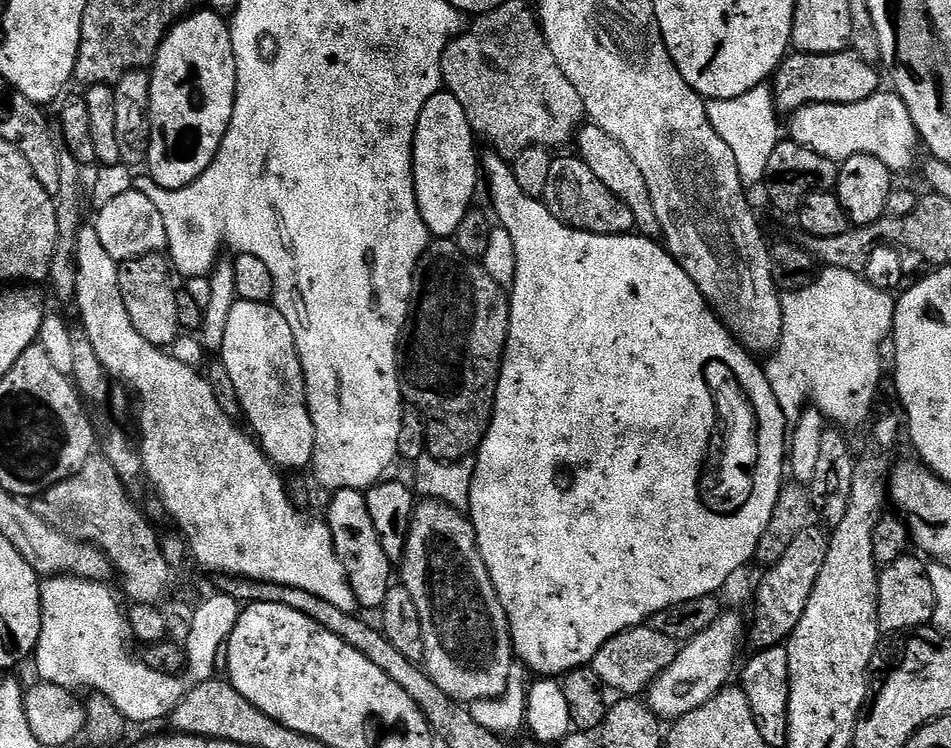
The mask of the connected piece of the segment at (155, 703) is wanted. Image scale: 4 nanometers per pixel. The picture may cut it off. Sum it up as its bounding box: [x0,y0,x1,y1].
[40,576,186,724]

